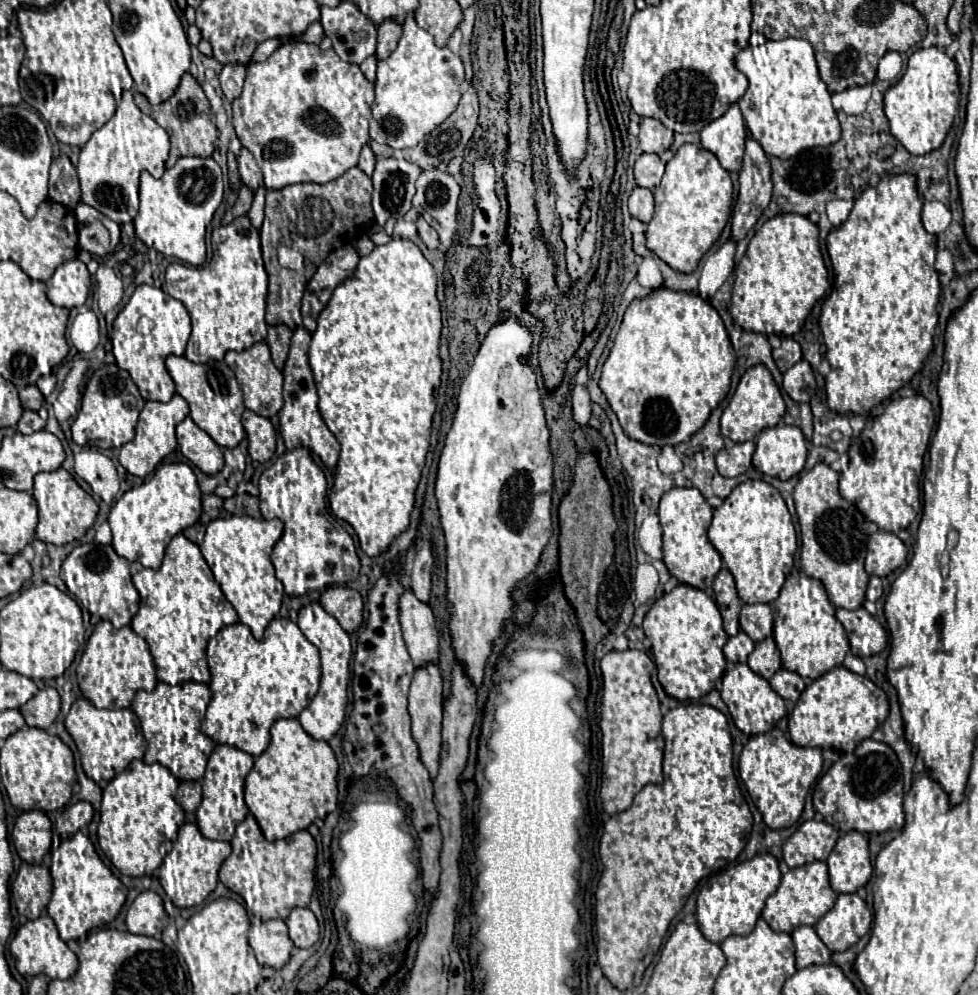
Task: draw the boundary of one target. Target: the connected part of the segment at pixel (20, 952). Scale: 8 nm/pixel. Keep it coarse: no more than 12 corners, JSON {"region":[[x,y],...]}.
{"region":[[51,916],[25,922],[9,944],[23,976],[71,978],[77,956]]}

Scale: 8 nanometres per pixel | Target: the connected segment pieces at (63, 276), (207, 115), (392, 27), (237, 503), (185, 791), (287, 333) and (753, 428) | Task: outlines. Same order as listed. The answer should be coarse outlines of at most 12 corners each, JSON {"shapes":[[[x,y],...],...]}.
{"shapes":[[[81,260],[57,266],[47,282],[55,306],[77,308],[89,296],[91,276]],[[189,72],[155,118],[171,136],[167,166],[211,156],[215,116]],[[393,18],[379,24],[377,58],[397,48],[401,24]],[[251,494],[227,498],[229,514],[261,518],[259,500]],[[181,782],[177,804],[195,812],[201,804],[201,782]],[[285,324],[269,326],[265,342],[281,370],[293,330]],[[755,364],[723,410],[721,434],[753,440],[777,426],[785,402],[773,376]]]}

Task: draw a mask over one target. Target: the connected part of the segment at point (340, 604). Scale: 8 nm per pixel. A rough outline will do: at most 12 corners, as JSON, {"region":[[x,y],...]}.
{"region":[[329,586],[321,606],[347,632],[363,622],[363,598],[349,586]]}

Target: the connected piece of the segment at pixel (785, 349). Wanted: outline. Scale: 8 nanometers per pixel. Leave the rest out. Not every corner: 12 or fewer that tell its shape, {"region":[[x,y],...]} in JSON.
{"region":[[783,338],[773,350],[773,360],[781,372],[801,360],[801,346]]}

